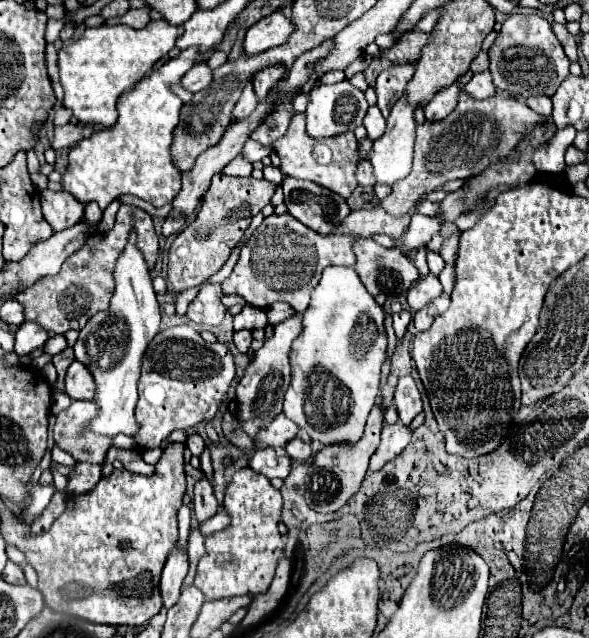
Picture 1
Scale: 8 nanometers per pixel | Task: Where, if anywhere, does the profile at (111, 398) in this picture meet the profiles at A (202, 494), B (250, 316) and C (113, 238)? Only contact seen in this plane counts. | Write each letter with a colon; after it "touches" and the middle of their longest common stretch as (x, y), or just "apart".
A: apart
B: apart
C: touches (114, 271)

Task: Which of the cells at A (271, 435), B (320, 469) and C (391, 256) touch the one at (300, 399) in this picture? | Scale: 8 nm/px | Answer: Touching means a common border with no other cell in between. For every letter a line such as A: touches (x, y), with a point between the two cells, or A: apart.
A: touches (291, 420)
B: touches (359, 438)
C: touches (363, 283)

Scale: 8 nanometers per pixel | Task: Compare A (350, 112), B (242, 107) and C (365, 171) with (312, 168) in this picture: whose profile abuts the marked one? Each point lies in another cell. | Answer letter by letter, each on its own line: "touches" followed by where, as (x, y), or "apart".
A: touches (320, 138)
B: apart
C: touches (356, 171)

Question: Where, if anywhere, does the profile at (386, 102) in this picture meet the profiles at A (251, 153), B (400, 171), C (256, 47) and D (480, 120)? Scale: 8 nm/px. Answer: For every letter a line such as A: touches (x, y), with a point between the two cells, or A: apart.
A: apart
B: touches (392, 105)
C: apart
D: apart

